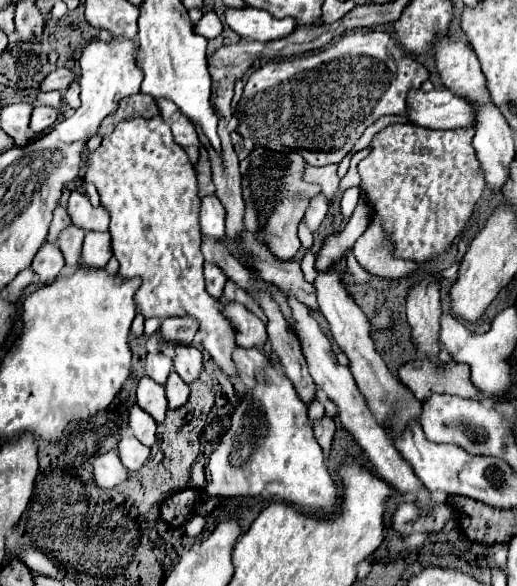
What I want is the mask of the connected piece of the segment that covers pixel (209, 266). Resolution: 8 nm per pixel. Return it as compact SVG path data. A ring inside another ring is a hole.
M204 263L204 279L206 279L206 291L210 291L212 297L222 297L222 287L226 283L226 275L222 273L220 267L214 263Z

